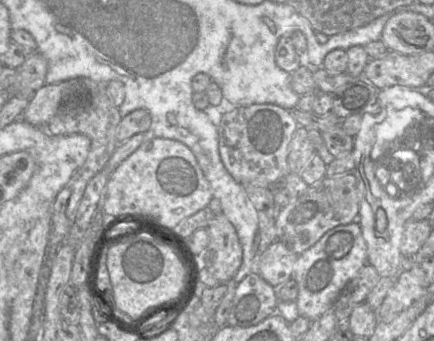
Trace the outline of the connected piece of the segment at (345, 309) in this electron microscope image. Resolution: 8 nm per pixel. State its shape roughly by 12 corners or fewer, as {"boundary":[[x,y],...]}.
{"boundary":[[366,264],[344,287],[331,310],[350,317],[380,279]]}

